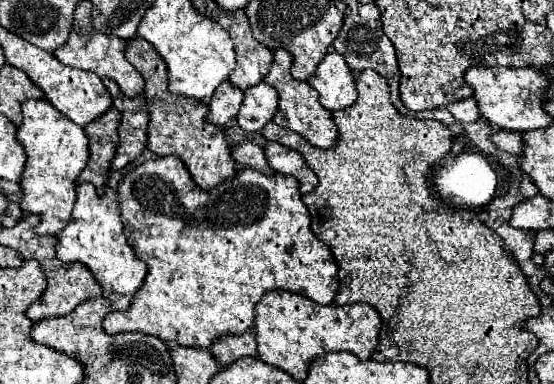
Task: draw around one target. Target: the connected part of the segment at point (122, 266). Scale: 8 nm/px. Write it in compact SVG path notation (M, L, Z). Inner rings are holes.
M80 183L76 187L78 199L72 211L72 219L66 225L66 229L58 235L56 245L56 257L64 263L80 261L84 263L100 283L104 297L110 293L120 293L134 297L134 293L142 287L144 275L148 273L144 261L136 257L136 251L130 247L128 237L124 235L124 225L120 221L120 205L118 205L118 191L106 189L106 193L100 197L96 193L94 185Z

